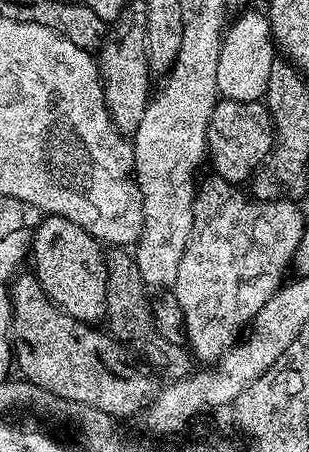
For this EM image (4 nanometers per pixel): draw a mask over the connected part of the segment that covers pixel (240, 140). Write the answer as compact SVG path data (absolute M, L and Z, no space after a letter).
M224 98L218 99L215 110L211 114L211 122L205 139L208 163L213 163L212 171L216 175L228 180L234 186L240 185L242 183L240 180L248 181L253 173L265 163L265 159L269 157L269 152L273 149L274 139L273 115L270 114L264 103L255 100L235 102Z

